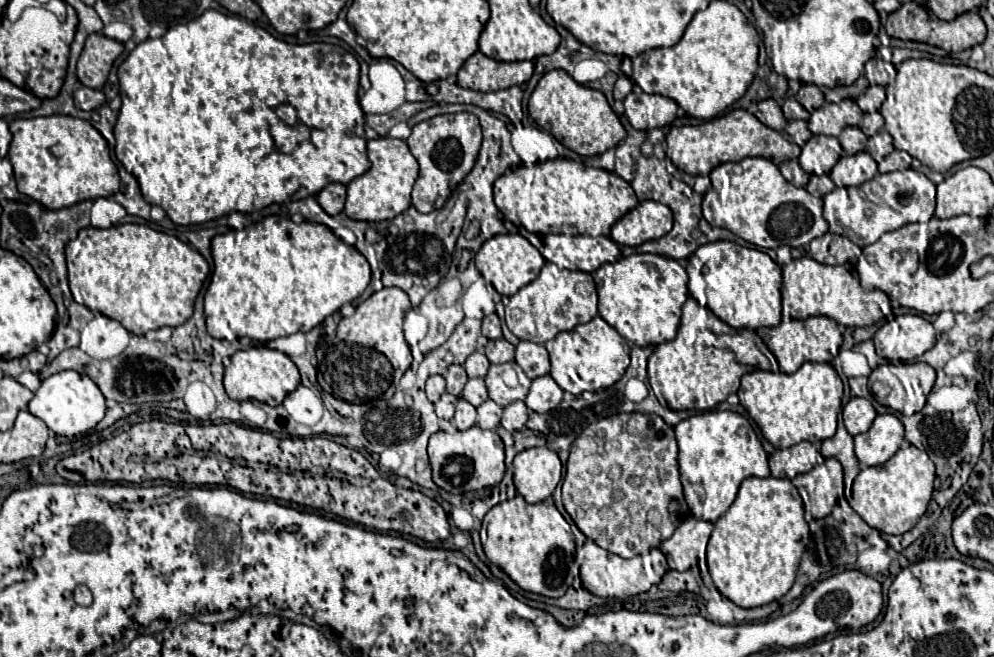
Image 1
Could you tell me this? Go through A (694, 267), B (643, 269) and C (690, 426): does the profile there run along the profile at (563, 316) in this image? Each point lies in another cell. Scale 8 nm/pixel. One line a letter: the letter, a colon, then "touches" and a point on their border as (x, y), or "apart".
A: apart
B: touches (596, 293)
C: apart

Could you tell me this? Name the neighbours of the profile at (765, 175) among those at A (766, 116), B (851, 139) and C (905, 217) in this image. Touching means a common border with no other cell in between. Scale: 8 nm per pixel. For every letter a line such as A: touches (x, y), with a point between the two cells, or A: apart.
A: apart
B: apart
C: touches (823, 215)

